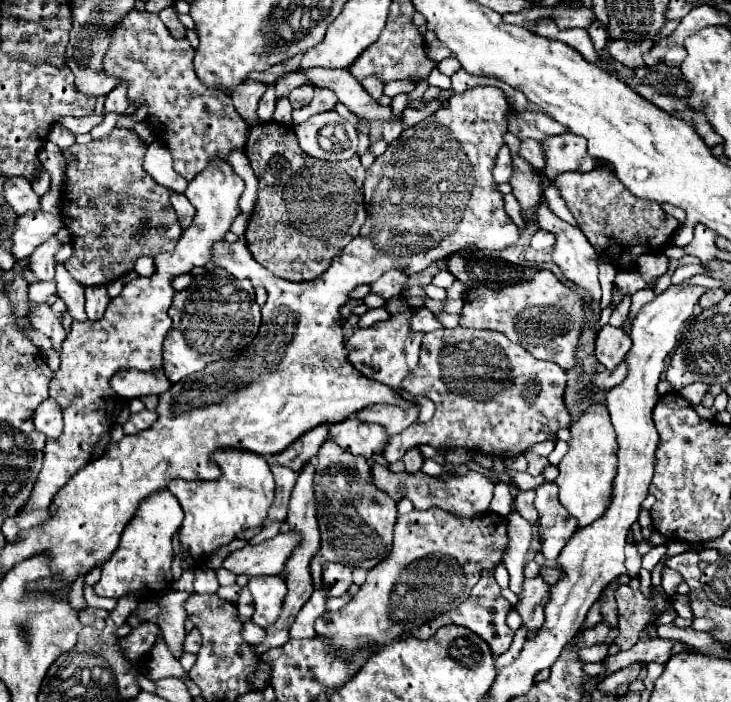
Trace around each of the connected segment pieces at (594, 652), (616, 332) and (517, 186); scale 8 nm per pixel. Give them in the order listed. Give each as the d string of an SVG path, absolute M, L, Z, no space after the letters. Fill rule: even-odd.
M610 643L594 645L594 647L588 647L588 649L580 649L580 651L578 651L578 657L580 657L580 661L584 661L584 663L600 663L600 661L606 659L608 647L610 647Z
M604 325L596 335L596 359L612 371L624 361L624 355L630 351L632 341L620 327Z
M512 155L512 177L508 183L512 185L512 193L522 205L522 211L532 211L540 199L540 177L520 155Z

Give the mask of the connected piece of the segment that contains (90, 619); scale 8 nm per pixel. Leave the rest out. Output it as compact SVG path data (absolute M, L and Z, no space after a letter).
M86 607L86 609L82 609L82 611L80 611L78 619L80 619L80 623L82 623L82 625L92 625L92 623L94 623L94 619L98 619L98 617L106 619L108 615L110 615L110 611L106 611L106 609L94 609L94 607Z

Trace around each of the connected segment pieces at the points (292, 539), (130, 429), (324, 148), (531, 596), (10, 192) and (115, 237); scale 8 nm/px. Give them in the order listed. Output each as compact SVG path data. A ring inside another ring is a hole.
M278 533L274 539L262 541L258 545L246 545L238 551L232 551L222 567L234 575L278 575L296 547L296 533Z
M144 409L144 411L140 411L140 413L130 415L130 419L122 425L122 429L124 429L124 433L138 433L138 431L148 429L154 421L156 421L156 411Z
M336 111L312 115L308 121L292 127L306 155L324 161L344 161L356 155L358 133Z
M540 577L524 579L522 583L522 593L520 593L516 611L522 617L522 627L526 627L528 633L538 631L544 623L542 607L548 601L548 591L550 591L550 585L544 583Z
M8 177L4 181L4 199L16 215L40 209L40 197L32 191L32 185L24 177Z
M114 129L108 137L90 141L88 145L72 145L60 151L66 159L66 179L62 181L62 219L72 237L72 257L64 261L70 275L84 287L108 285L120 275L134 269L134 261L142 255L158 255L172 251L182 235L176 211L170 205L170 191L158 185L144 169L142 159L146 145L128 129Z

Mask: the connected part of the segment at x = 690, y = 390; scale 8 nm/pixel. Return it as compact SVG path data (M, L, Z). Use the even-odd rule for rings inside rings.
M696 382L687 385L678 393L686 400L690 401L693 406L699 405L707 392L709 386L703 382Z

